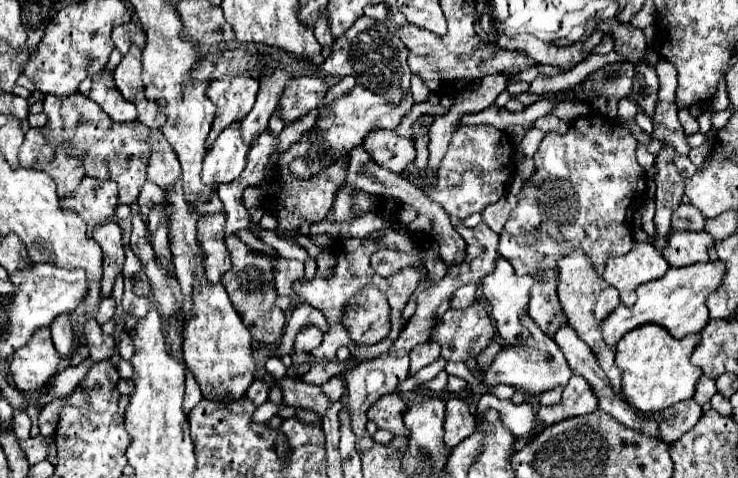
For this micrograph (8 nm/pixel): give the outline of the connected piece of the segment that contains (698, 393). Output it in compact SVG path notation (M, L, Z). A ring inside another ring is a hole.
M703 375L703 377L699 379L699 383L697 383L697 387L695 387L695 395L693 395L693 399L695 399L699 405L705 405L705 403L709 403L709 399L711 399L715 393L717 393L717 389L715 389L715 381Z

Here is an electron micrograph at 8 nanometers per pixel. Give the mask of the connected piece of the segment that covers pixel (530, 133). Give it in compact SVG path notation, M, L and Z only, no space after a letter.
M529 129L526 131L520 146L522 147L523 155L526 157L533 157L537 147L539 147L539 141L543 139L543 131L539 129Z

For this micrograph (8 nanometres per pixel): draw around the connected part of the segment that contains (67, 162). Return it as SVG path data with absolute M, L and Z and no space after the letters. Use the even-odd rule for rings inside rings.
M29 129L19 151L21 167L45 171L57 183L57 193L73 193L79 181L85 177L83 165L77 157L67 157L63 147L51 147L43 143L41 129Z

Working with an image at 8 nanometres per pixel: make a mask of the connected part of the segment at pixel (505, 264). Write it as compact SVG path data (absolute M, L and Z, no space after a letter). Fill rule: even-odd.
M497 257L495 259L495 269L493 273L489 273L483 281L481 281L481 291L483 291L483 297L487 299L487 303L491 305L491 315L497 323L497 331L499 335L505 339L507 345L523 345L529 331L519 323L519 313L523 309L527 309L527 303L529 303L529 289L533 285L533 279L531 277L519 277L513 269L513 265L505 259L505 257Z

